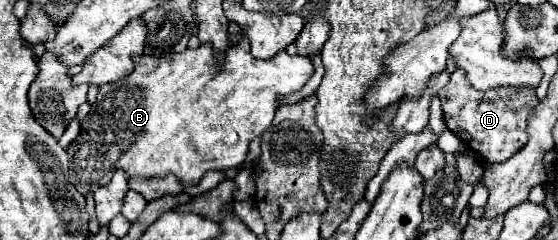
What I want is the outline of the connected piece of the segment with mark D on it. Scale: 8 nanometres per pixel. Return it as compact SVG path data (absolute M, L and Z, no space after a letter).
M456 68L450 82L438 92L438 96L442 100L448 130L454 132L484 162L504 162L526 144L526 120L540 102L535 89L524 88L523 93L511 87L486 92L470 88L470 84L466 84L466 74L460 68Z

